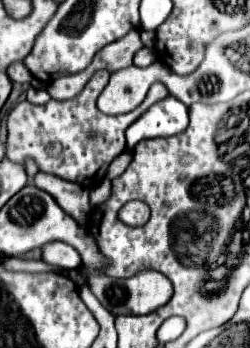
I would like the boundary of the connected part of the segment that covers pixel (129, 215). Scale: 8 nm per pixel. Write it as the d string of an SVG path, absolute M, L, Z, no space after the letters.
M130 201L120 209L120 221L126 225L144 225L150 217L150 209L142 201Z

